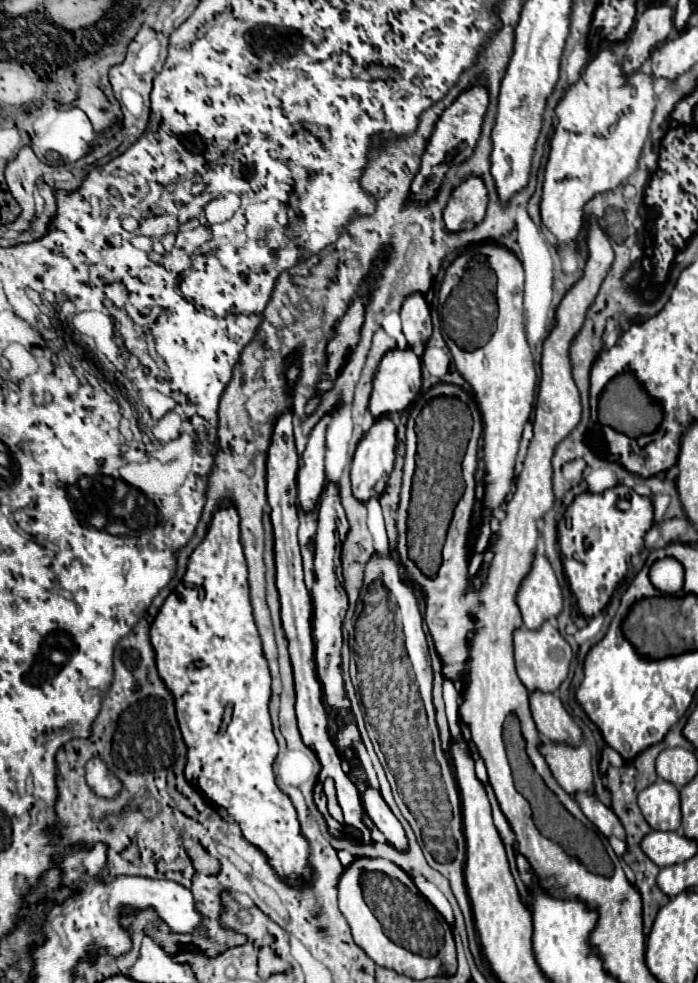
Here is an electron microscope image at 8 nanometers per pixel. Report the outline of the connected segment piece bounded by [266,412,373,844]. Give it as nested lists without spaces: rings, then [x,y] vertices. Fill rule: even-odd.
[[[286,412],[276,422],[272,444],[268,448],[268,502],[272,506],[272,526],[274,526],[274,552],[276,552],[276,586],[280,592],[280,604],[282,604],[282,624],[288,640],[288,650],[292,658],[294,668],[294,684],[296,684],[296,716],[298,716],[298,728],[302,734],[304,744],[316,752],[316,756],[322,762],[320,782],[326,778],[336,780],[336,792],[338,792],[338,804],[344,812],[344,824],[336,822],[326,808],[326,796],[318,794],[316,804],[322,816],[328,822],[328,828],[334,836],[344,834],[344,828],[358,830],[365,844],[372,844],[371,832],[362,824],[364,808],[360,804],[360,794],[356,784],[350,780],[350,776],[342,770],[340,754],[328,734],[328,714],[322,700],[322,684],[316,676],[316,664],[314,664],[314,640],[312,640],[312,602],[310,594],[304,586],[304,572],[302,572],[302,556],[298,546],[298,508],[296,508],[296,472],[298,472],[298,452],[294,446],[294,432],[292,432],[292,414]]]

